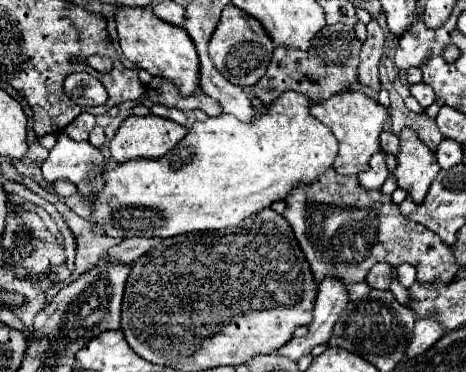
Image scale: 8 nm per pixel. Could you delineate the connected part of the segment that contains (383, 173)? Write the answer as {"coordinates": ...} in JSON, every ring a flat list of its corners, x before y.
{"coordinates":[[378,151,378,153,370,159,370,163,368,163,368,165,370,165,368,171,364,171,364,173,358,175,358,183,360,183,364,189,380,189,380,187,384,185,384,181,388,179,390,171,388,171,388,167,386,167,384,157,386,157,386,151]]}

